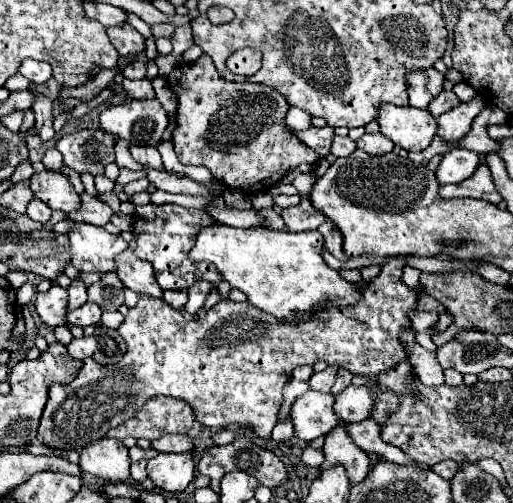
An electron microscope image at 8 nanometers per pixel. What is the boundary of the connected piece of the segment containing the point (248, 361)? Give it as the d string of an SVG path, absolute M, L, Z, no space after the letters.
M405 256L389 258L383 266L379 276L359 286L361 298L355 304L347 304L345 308L337 308L335 304L323 304L319 312L301 312L293 320L275 320L275 316L269 316L267 312L261 312L253 308L249 302L217 302L203 318L185 318L181 312L173 310L165 300L157 300L151 296L139 296L137 306L129 308L129 314L119 324L119 334L127 342L127 354L119 364L103 366L95 360L83 360L83 368L79 376L67 384L53 384L49 388L49 400L43 410L39 432L37 436L43 440L45 446L53 450L63 450L65 454L71 450L81 450L101 438L105 434L123 424L125 420L133 418L141 404L153 396L173 396L185 400L195 414L195 420L199 420L205 426L225 426L225 424L253 424L255 434L259 438L267 438L267 426L277 424L279 408L283 402L281 388L291 378L291 370L303 364L315 364L317 360L329 360L329 366L343 364L351 374L365 376L367 388L371 390L375 404L371 410L371 420L377 422L381 428L385 428L387 418L391 412L397 412L401 406L401 394L393 390L381 390L379 374L393 370L403 360L409 360L407 346L401 344L399 336L409 328L409 332L415 332L411 326L411 312L417 308L419 292L415 288L409 288L401 276L405 264Z

